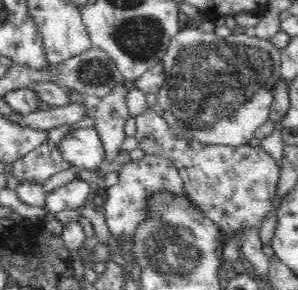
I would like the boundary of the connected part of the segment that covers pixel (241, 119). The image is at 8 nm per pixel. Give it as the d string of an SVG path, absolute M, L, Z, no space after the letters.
M189 25L172 37L163 62L165 82L152 108L170 124L176 138L190 138L202 144L249 145L258 129L269 121L275 87L282 80L281 49L270 39L250 37L242 32L222 38L215 32L207 33Z

